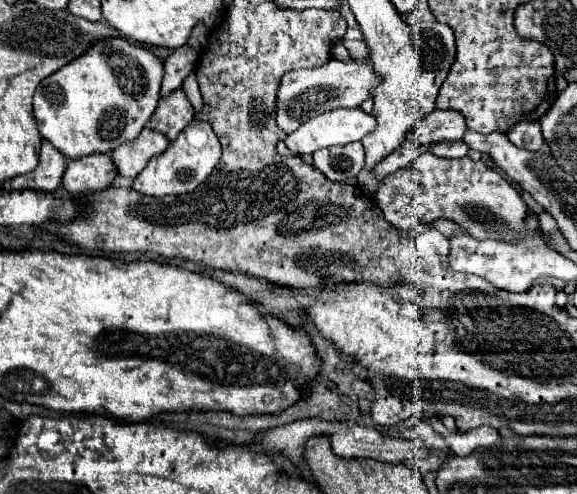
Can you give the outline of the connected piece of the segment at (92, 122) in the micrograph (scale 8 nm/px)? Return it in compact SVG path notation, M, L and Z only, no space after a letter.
M104 40L92 46L86 56L72 60L52 76L48 76L34 94L34 116L38 122L40 136L46 138L56 150L60 150L66 158L82 158L88 154L108 154L116 146L134 140L142 128L146 128L156 104L160 100L160 82L164 76L164 64L156 60L156 56L140 46L118 40Z

